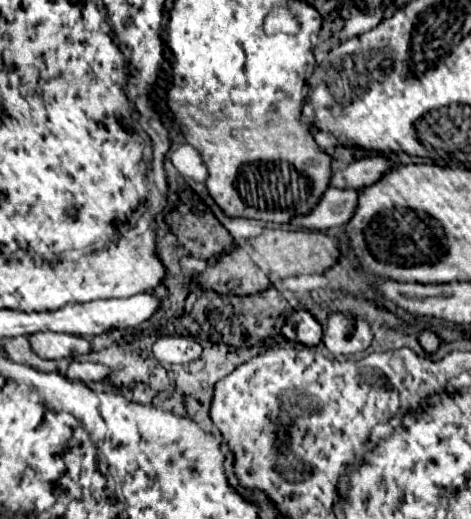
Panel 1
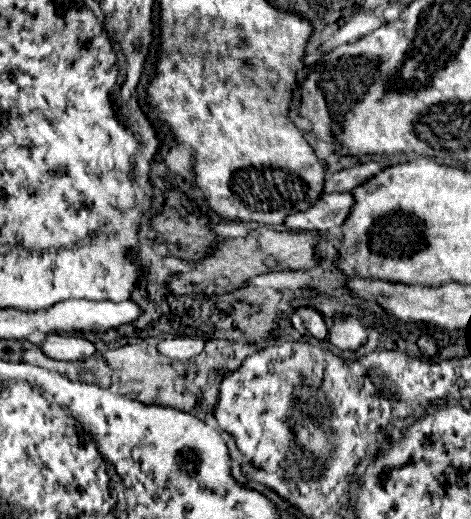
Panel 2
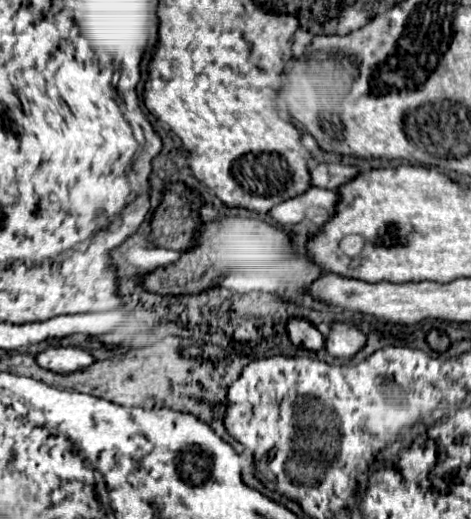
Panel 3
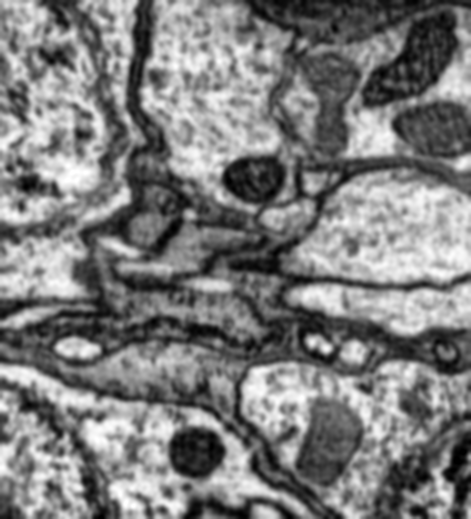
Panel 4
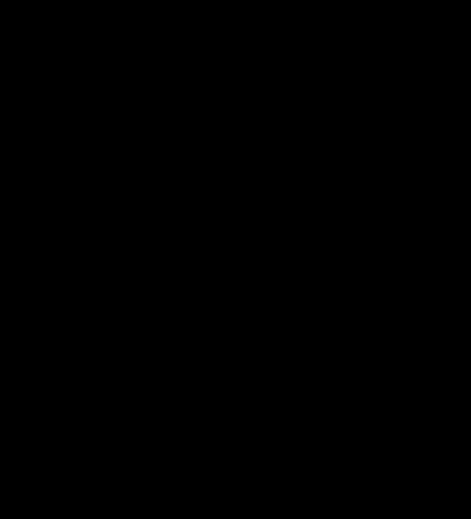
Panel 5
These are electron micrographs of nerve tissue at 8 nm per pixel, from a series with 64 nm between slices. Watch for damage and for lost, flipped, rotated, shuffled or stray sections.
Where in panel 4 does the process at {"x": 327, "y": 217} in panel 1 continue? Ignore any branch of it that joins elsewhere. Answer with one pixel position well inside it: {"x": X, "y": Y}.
{"x": 302, "y": 213}

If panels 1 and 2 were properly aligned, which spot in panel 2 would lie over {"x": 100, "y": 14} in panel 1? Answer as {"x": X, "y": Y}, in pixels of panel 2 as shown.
{"x": 101, "y": 14}

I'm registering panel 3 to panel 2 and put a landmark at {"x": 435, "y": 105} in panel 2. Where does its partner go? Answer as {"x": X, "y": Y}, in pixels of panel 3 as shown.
{"x": 428, "y": 105}

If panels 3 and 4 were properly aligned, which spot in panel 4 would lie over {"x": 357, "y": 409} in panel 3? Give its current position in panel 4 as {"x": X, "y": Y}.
{"x": 368, "y": 410}

